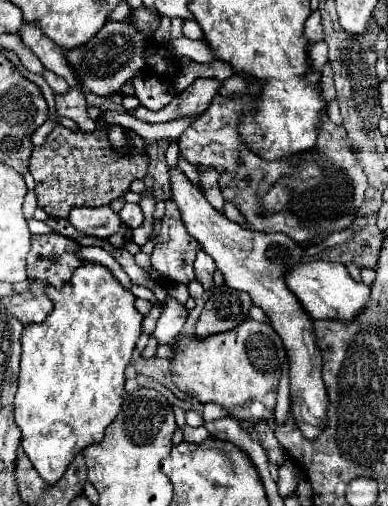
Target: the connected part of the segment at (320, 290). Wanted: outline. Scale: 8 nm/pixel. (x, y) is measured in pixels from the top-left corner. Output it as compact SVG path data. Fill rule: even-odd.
M307 261L293 267L293 271L287 273L285 281L313 319L339 319L343 323L351 323L355 317L359 317L371 299L371 289L365 283L353 281L343 263Z

